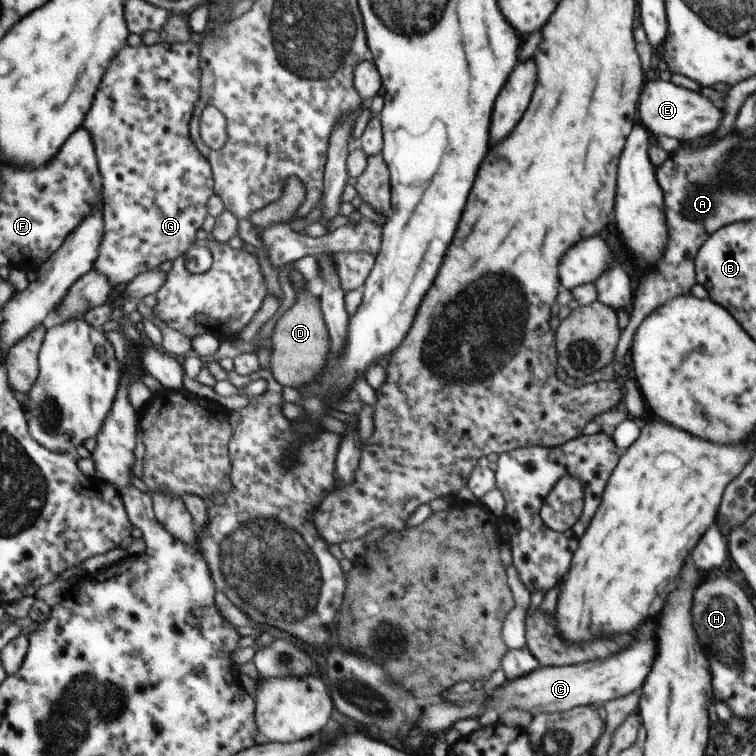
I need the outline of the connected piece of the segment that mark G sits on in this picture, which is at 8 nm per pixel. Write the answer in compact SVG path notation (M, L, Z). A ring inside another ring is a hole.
M193 40L174 43L173 45L168 45L164 42L150 46L144 43L140 43L140 45L135 47L128 44L124 45L122 50L114 56L110 68L103 76L94 102L91 104L91 110L87 112L87 116L83 120L82 127L92 136L93 144L95 145L99 171L102 173L103 181L103 204L101 206L103 211L103 240L99 248L99 258L95 260L93 269L109 279L109 283L113 287L120 286L120 284L128 284L140 273L156 268L162 262L166 262L166 260L172 262L174 259L186 254L190 247L199 243L196 238L196 232L200 230L204 220L206 220L206 216L208 216L206 202L210 200L212 194L215 194L213 171L210 163L196 148L189 133L189 122L200 94L199 45L198 42L195 43Z

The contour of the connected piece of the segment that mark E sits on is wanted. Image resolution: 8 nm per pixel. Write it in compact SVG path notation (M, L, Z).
M650 80L642 89L637 104L638 120L645 125L651 134L656 136L670 136L681 143L703 136L714 134L722 120L722 109L699 92L674 85L671 81Z

